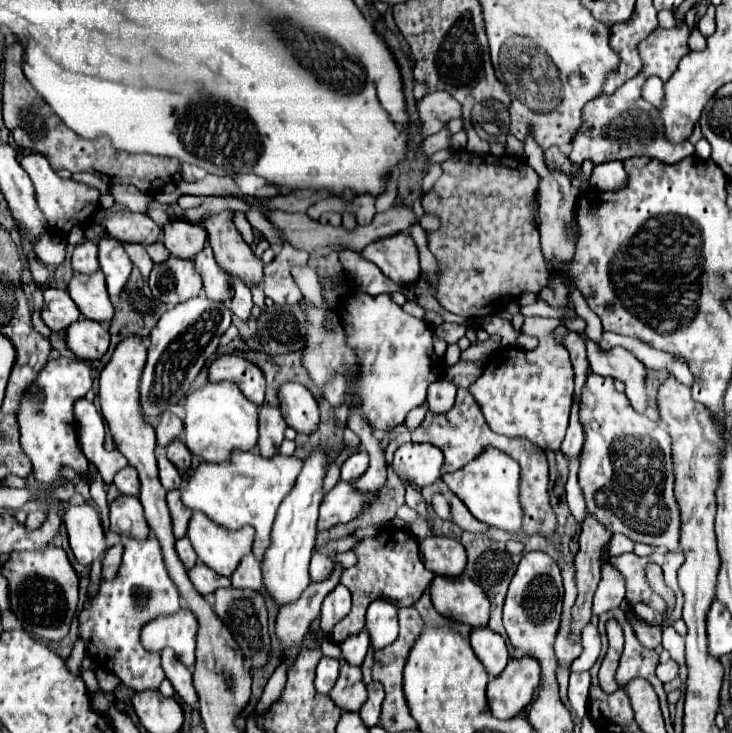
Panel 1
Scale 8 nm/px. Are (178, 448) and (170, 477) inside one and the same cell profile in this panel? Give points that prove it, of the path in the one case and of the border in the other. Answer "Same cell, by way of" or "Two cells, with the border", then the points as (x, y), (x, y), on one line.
Two cells, with the border (164, 450), (168, 460), (182, 473)

